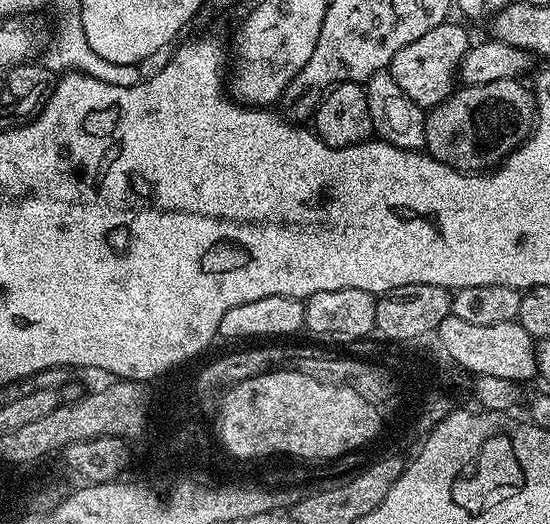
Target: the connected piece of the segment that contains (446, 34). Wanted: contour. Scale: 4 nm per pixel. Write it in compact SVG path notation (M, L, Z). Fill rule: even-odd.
M452 24L434 27L434 31L426 31L426 35L402 47L402 51L394 55L390 66L394 83L398 83L398 87L402 87L402 91L406 91L406 95L410 95L410 99L414 99L414 103L425 111L441 105L457 88L460 64L470 48L467 31Z

